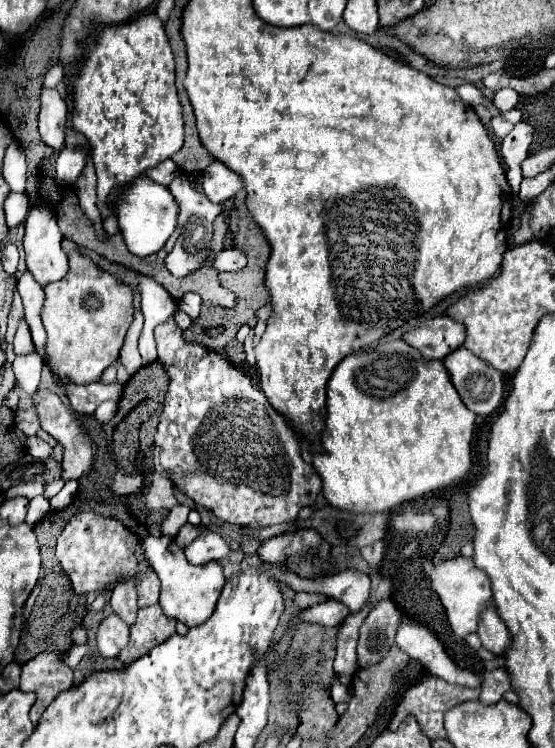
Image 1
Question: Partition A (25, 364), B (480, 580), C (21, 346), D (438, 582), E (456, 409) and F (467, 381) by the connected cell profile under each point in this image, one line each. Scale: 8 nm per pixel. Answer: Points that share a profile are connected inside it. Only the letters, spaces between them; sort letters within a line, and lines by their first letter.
A
B D
C
E
F

